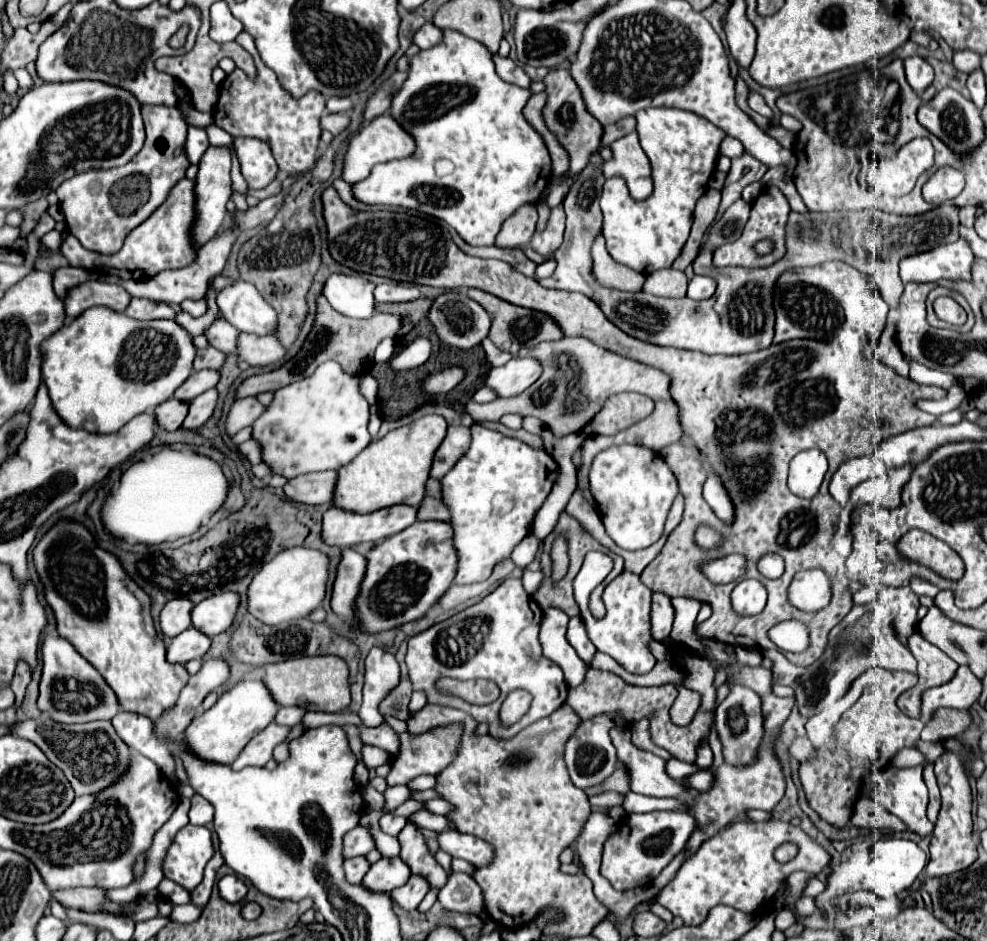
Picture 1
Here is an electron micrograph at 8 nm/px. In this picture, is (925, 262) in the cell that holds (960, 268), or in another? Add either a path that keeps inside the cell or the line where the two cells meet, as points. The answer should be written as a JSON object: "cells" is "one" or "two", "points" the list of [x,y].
{"cells":"one","points":[[940,260]]}

